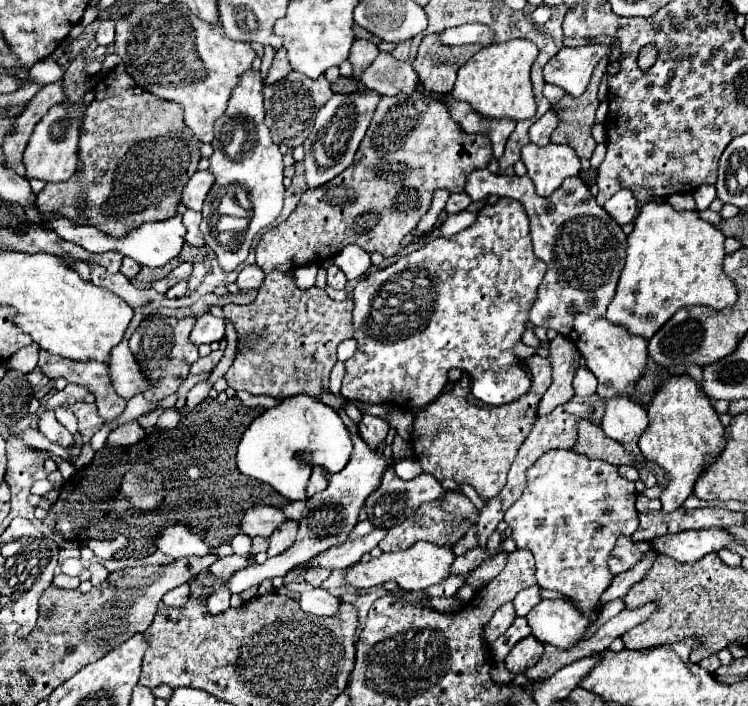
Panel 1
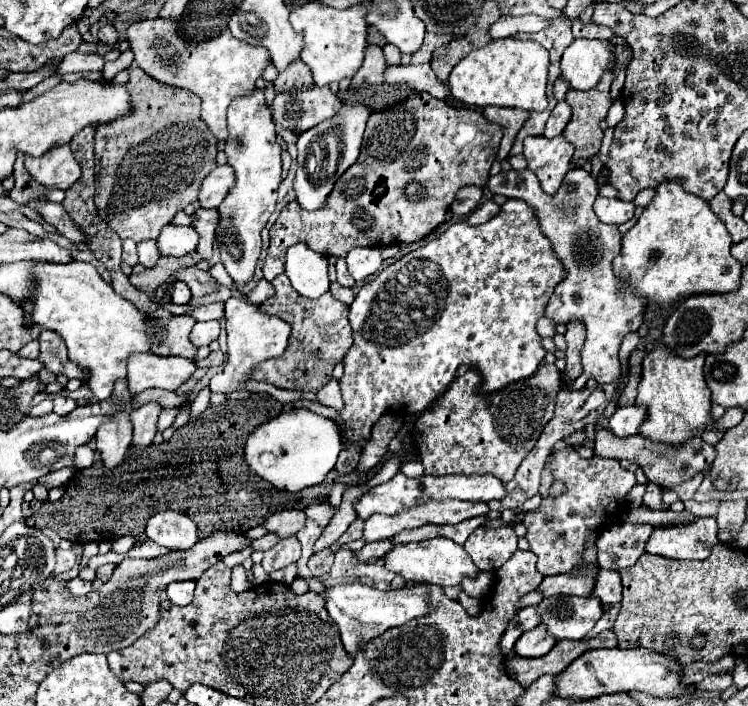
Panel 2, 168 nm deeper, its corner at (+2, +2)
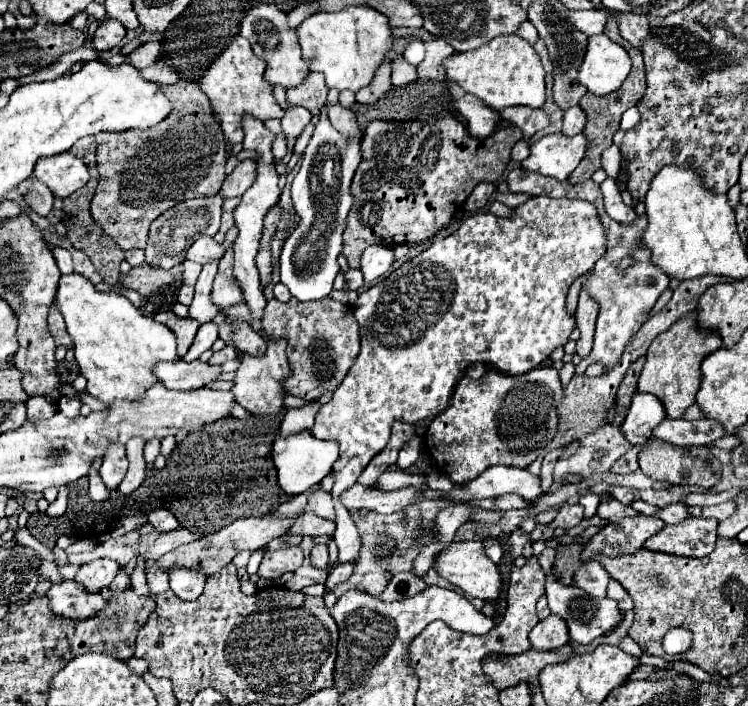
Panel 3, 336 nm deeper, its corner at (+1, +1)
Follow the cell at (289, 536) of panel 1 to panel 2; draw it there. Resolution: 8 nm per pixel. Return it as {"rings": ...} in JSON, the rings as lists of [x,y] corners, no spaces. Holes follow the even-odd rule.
{"rings":[[[287,536],[287,538],[281,538],[271,550],[265,552],[265,558],[261,564],[267,572],[273,572],[273,570],[279,570],[283,566],[297,562],[299,556],[301,556],[299,540],[295,536]]]}

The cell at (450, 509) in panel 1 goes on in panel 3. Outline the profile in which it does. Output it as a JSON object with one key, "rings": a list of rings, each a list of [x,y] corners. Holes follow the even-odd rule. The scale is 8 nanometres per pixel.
{"rings":[[[338,563],[334,567],[334,571],[330,571],[330,575],[326,579],[326,593],[330,593],[336,585],[348,581],[348,577],[352,575],[352,571],[354,571],[354,563]]]}

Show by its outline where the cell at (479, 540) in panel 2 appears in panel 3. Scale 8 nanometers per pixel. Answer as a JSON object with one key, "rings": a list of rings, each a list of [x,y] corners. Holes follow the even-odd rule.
{"rings":[[[486,537],[484,539],[484,549],[486,549],[486,555],[488,555],[490,561],[500,563],[500,559],[502,559],[502,547],[498,545],[498,541],[494,537]]]}

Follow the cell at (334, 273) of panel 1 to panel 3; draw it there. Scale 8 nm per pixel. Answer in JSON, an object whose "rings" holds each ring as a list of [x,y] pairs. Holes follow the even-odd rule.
{"rings":[[[350,269],[348,273],[344,273],[344,277],[346,277],[346,289],[360,289],[362,285],[364,285],[364,279],[362,279],[362,271],[360,269]]]}

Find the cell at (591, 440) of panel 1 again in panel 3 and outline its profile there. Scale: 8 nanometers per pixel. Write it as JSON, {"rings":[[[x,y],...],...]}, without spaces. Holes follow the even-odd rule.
{"rings":[[[650,439],[646,443],[638,455],[638,461],[640,469],[654,481],[666,481],[672,485],[700,485],[704,489],[712,489],[720,481],[722,473],[720,461],[710,453],[708,447],[674,447],[656,439]]]}

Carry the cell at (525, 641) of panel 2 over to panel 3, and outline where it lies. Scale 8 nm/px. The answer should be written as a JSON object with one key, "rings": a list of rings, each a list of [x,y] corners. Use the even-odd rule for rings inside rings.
{"rings":[[[550,615],[530,631],[530,643],[538,651],[550,651],[556,647],[562,647],[570,641],[566,621],[562,621],[558,615]]]}

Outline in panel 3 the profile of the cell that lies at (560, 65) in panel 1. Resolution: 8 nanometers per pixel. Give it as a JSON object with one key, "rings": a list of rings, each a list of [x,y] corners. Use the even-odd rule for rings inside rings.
{"rings":[[[592,35],[578,83],[594,95],[616,91],[630,73],[630,57],[626,49],[608,39],[608,35]]]}

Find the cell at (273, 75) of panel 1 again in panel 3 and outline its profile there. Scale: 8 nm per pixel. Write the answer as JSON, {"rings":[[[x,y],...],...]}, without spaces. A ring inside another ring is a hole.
{"rings":[[[310,73],[308,81],[288,91],[288,103],[306,107],[312,115],[316,115],[326,105],[326,95],[328,95],[328,87],[324,83],[324,75]]]}

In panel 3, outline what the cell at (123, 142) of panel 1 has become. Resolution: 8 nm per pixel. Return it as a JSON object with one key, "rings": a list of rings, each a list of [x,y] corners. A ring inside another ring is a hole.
{"rings":[[[192,81],[162,85],[162,89],[174,103],[174,111],[158,127],[96,135],[100,183],[90,203],[90,213],[96,225],[124,251],[134,247],[144,249],[154,217],[176,203],[216,195],[226,177],[226,139],[208,97]]]}

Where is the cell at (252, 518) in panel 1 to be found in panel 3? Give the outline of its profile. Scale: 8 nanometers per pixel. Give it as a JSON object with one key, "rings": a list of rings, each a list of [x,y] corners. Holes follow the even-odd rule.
{"rings":[[[304,513],[300,519],[296,519],[296,523],[292,525],[292,529],[288,533],[292,535],[324,535],[324,537],[332,537],[336,531],[336,521],[330,519],[322,519],[314,513]]]}

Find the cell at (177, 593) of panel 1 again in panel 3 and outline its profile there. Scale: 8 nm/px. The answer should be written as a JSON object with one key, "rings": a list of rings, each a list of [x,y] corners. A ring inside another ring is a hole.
{"rings":[[[172,567],[170,575],[170,589],[184,601],[198,599],[206,585],[206,575],[202,571],[194,571],[188,567]]]}

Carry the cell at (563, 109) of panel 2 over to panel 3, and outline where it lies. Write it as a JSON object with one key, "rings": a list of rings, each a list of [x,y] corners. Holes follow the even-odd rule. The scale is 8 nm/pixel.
{"rings":[[[570,107],[564,111],[564,127],[562,127],[562,133],[564,135],[578,135],[584,131],[588,119],[586,119],[586,113],[580,109],[580,107]]]}

